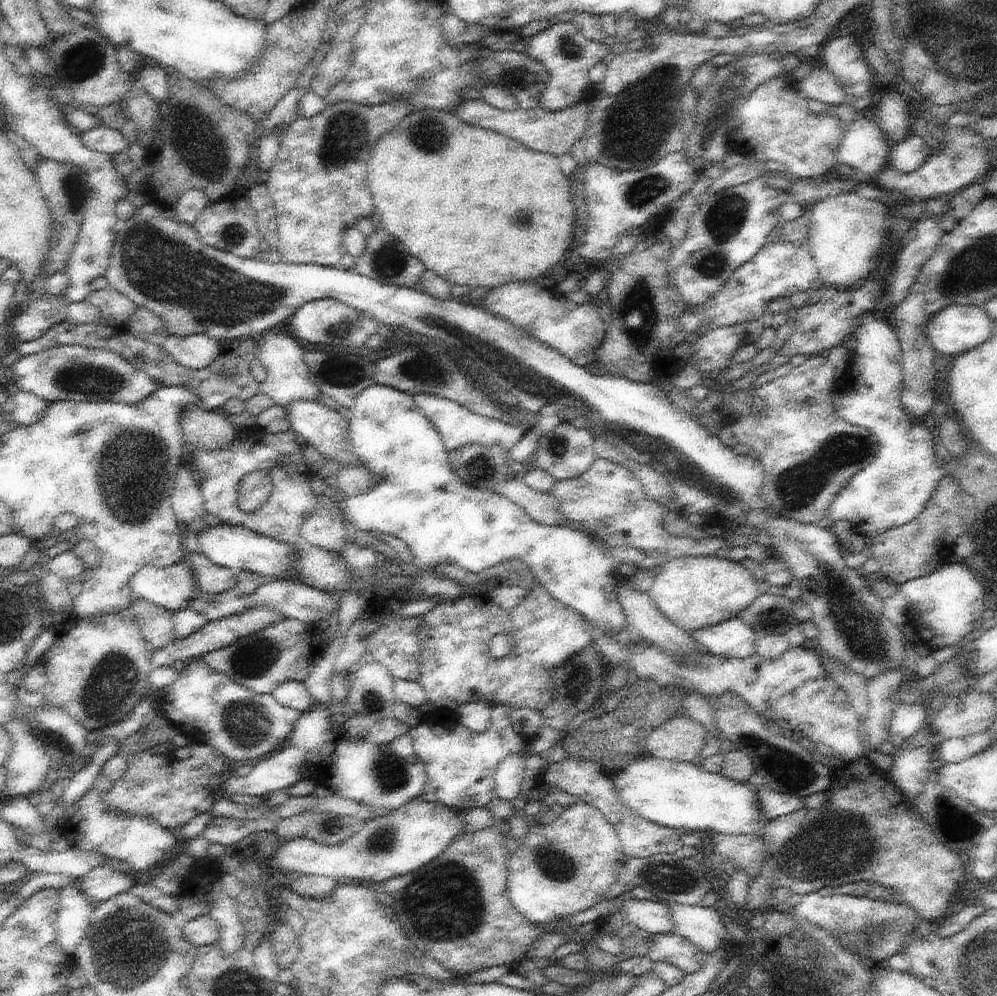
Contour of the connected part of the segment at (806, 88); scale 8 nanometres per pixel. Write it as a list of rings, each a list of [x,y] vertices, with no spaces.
[[[826,64],[822,67],[814,67],[809,75],[798,84],[798,87],[808,99],[832,104],[833,108],[845,101],[842,82],[828,70]]]

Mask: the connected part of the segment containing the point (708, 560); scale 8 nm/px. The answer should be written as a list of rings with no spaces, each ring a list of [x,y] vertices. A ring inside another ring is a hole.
[[[694,555],[663,562],[654,584],[646,591],[668,620],[689,633],[738,617],[761,595],[752,572],[733,557]]]

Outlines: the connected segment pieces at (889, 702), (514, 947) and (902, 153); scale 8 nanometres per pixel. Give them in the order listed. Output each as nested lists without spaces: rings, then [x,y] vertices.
[[[907,668],[884,670],[876,678],[867,680],[870,712],[866,719],[866,746],[869,750],[880,751],[880,746],[888,741],[891,722],[896,708],[902,704],[900,686],[905,679]]]
[[[496,826],[486,830],[462,833],[454,842],[426,866],[404,876],[386,880],[381,889],[394,898],[394,912],[400,921],[402,932],[429,958],[434,958],[442,968],[454,975],[469,975],[491,966],[527,962],[532,945],[545,932],[542,924],[536,924],[516,910],[508,894],[507,878],[512,849],[506,834]]]
[[[912,132],[891,149],[890,167],[896,171],[911,173],[922,168],[932,153],[933,149],[926,141]]]

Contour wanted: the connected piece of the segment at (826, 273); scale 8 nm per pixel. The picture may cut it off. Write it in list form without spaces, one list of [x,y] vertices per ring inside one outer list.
[[[844,193],[839,195],[826,194],[826,197],[818,201],[814,206],[814,216],[810,220],[810,238],[807,249],[816,261],[819,272],[819,283],[835,289],[854,288],[860,282],[868,279],[868,274],[878,266],[882,243],[886,240],[891,222],[886,218],[886,212],[890,206],[879,199],[866,199],[858,194]]]

